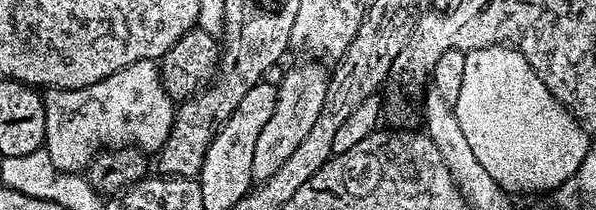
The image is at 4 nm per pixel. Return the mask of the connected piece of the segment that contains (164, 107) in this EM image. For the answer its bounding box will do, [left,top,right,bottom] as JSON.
[44,61,176,174]

